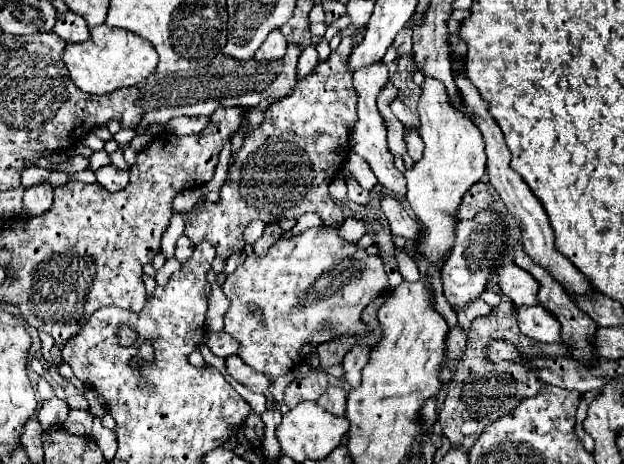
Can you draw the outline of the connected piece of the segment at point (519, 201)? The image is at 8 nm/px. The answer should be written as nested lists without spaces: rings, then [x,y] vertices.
[[[453,54],[453,60],[451,60],[451,68],[453,68],[453,74],[455,74],[455,86],[461,94],[461,102],[463,106],[469,110],[473,122],[477,124],[477,128],[481,130],[483,138],[485,138],[485,144],[487,144],[487,174],[489,174],[489,182],[491,186],[497,190],[499,198],[503,200],[505,208],[509,210],[509,214],[515,218],[517,226],[521,228],[521,240],[523,240],[523,248],[525,252],[539,264],[543,266],[545,270],[549,270],[549,274],[565,288],[565,290],[593,290],[589,286],[589,280],[575,268],[571,266],[571,262],[559,254],[555,250],[555,244],[553,244],[553,230],[549,226],[549,218],[541,206],[541,202],[537,202],[537,196],[529,190],[529,186],[525,186],[525,180],[511,170],[509,162],[511,162],[511,152],[503,140],[503,132],[501,128],[497,126],[497,122],[493,120],[493,116],[489,114],[489,104],[481,98],[479,90],[471,84],[471,80],[467,76],[457,76],[459,70],[461,70],[461,58]]]

